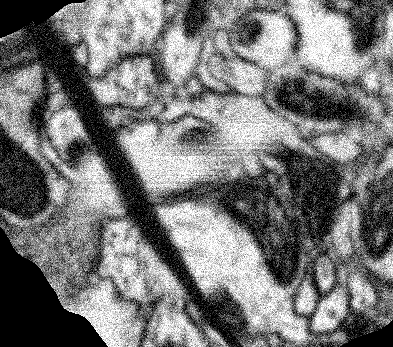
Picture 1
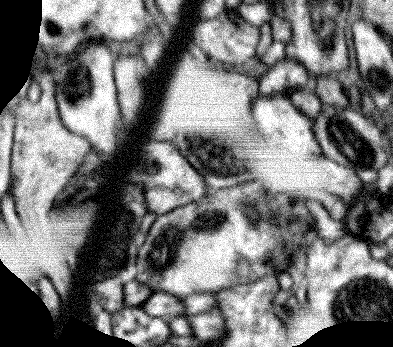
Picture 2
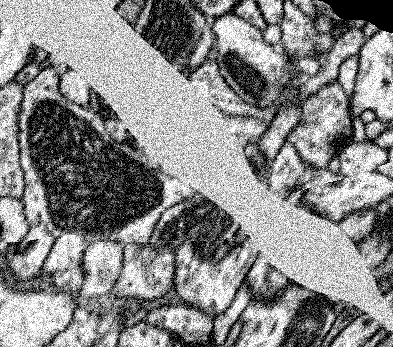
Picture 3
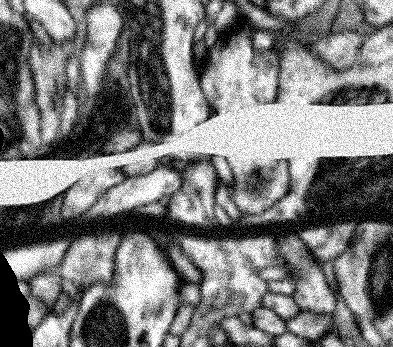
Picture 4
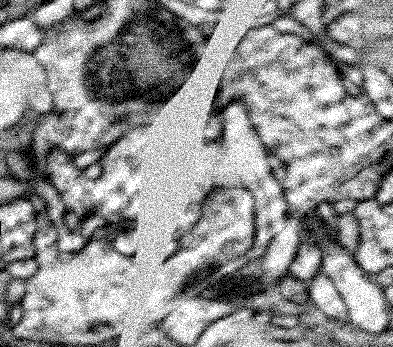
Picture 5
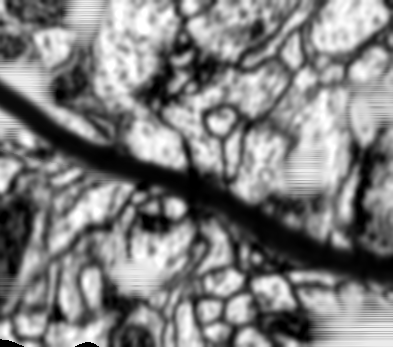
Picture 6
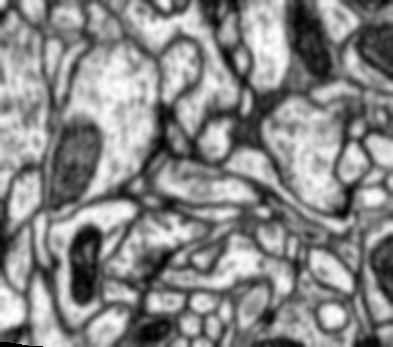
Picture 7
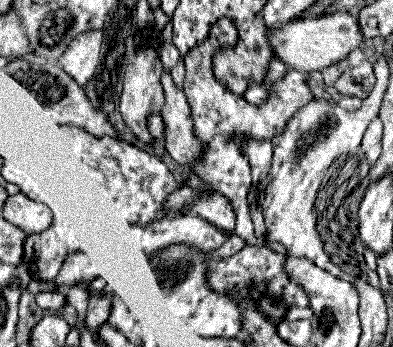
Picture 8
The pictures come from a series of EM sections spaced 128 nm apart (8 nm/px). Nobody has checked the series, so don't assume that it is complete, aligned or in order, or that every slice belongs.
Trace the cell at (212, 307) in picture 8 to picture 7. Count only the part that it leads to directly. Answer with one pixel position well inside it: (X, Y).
(241, 261)

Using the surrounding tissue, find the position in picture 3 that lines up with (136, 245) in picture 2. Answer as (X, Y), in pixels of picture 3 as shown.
(213, 50)

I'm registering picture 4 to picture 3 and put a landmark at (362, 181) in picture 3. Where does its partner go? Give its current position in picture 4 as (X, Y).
(169, 186)

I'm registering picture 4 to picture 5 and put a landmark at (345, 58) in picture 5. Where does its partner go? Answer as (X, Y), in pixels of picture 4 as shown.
(309, 289)

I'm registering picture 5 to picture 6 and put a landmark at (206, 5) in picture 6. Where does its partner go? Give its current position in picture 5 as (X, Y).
(26, 262)

